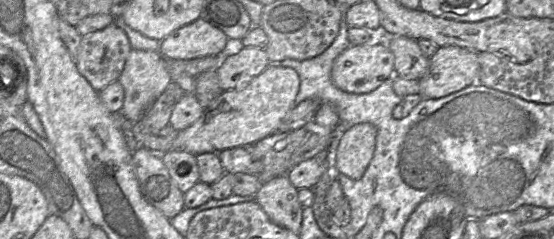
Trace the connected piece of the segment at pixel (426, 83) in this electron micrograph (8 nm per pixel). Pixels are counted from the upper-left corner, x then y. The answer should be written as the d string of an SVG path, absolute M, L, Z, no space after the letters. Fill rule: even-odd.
M458 46L439 47L429 58L428 73L419 80L419 95L423 99L439 99L478 83L480 66L478 52Z

